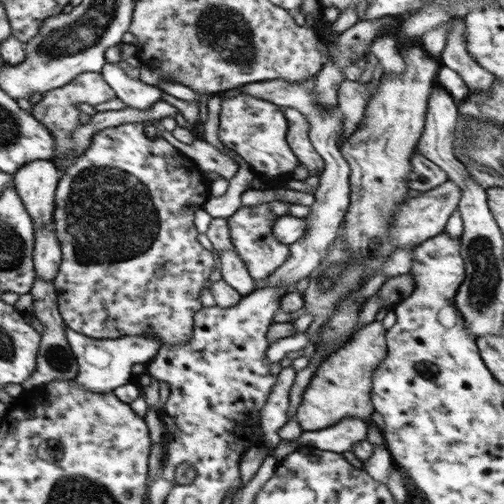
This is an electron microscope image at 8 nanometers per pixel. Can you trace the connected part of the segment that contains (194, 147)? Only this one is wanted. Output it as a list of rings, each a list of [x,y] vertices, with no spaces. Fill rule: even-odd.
[[[144,120],[141,123],[144,127],[153,124],[161,132],[161,138],[176,147],[180,152],[190,157],[203,172],[217,172],[223,178],[231,179],[239,169],[238,163],[233,158],[228,157],[216,146],[208,144],[204,139],[196,139],[190,146],[182,144],[168,132],[157,120]]]

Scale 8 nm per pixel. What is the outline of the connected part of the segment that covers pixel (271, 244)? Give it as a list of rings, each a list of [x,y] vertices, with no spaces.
[[[263,203],[262,205],[256,205],[252,207],[242,206],[231,217],[227,218],[227,223],[229,224],[230,236],[233,242],[233,248],[240,255],[240,258],[246,263],[249,275],[255,281],[256,280],[266,280],[271,274],[274,274],[274,271],[277,268],[280,268],[280,266],[282,266],[282,263],[290,256],[289,245],[287,245],[286,243],[278,242],[278,239],[274,238],[273,232],[271,232],[271,230],[273,229],[273,222],[276,217],[278,216],[274,215],[274,213],[271,210],[269,210],[268,203]]]

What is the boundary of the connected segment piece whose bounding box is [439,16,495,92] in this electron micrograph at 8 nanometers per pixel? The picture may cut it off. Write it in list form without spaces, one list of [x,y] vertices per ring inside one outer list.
[[[462,16],[454,17],[453,29],[439,56],[442,66],[455,70],[466,83],[470,92],[489,92],[495,82],[494,75],[482,68],[468,54],[466,48],[465,22]]]

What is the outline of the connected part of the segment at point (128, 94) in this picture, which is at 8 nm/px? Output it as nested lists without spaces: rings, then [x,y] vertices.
[[[106,62],[101,73],[103,79],[114,90],[115,96],[125,102],[128,107],[148,110],[162,98],[164,93],[161,88],[128,77],[118,62],[116,64]]]

